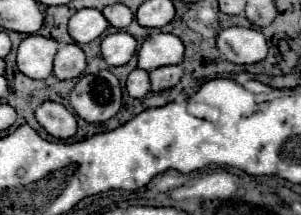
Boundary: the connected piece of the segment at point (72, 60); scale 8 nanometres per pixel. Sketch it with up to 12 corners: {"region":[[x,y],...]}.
{"region":[[64,44],[54,58],[58,80],[80,78],[86,56],[78,44]]}

